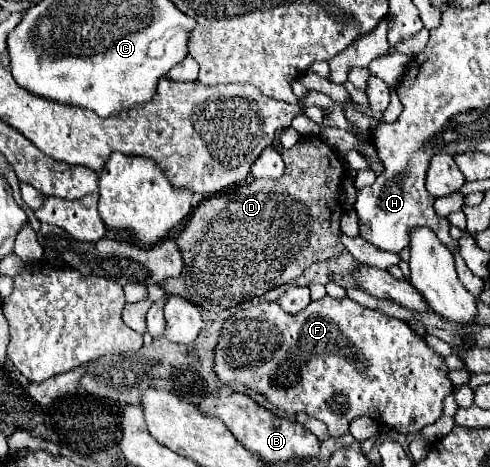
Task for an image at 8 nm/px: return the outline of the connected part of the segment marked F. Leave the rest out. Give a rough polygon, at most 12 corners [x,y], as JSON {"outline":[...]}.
{"outline":[[261,302],[215,348],[287,414],[415,434],[453,392],[403,320]]}

